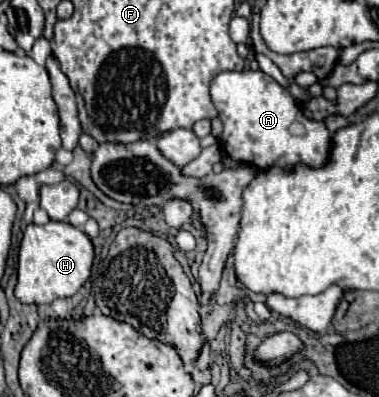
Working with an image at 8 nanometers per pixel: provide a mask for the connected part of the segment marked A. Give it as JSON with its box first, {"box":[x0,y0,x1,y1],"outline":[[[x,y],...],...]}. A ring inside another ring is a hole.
{"box":[210,69,332,171],"outline":[[[260,69],[224,71],[216,75],[216,79],[212,79],[210,83],[210,95],[218,111],[218,119],[224,123],[220,145],[234,161],[248,163],[260,171],[270,167],[296,167],[296,163],[308,163],[308,167],[322,167],[328,161],[328,147],[332,147],[332,133],[328,131],[326,123],[306,119],[300,103]]]}

